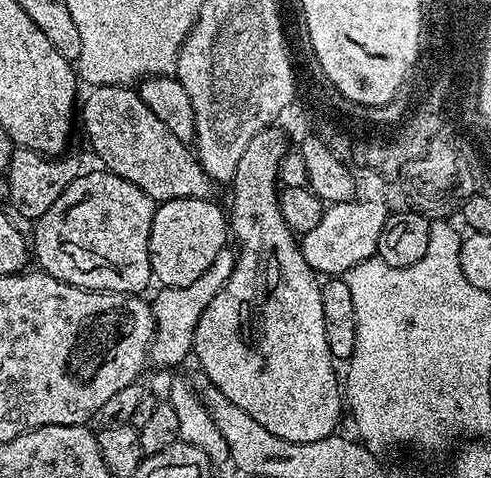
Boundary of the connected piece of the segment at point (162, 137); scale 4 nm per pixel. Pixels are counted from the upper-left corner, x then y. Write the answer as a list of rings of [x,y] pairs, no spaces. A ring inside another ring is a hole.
[[[130,85],[126,86],[97,86],[86,91],[87,99],[81,102],[81,118],[83,114],[83,130],[100,158],[102,165],[112,174],[129,180],[129,184],[137,184],[141,192],[145,192],[156,204],[182,198],[210,198],[216,197],[217,184],[203,171],[203,165],[193,153],[188,143],[177,140],[173,132],[139,99],[138,93]]]

